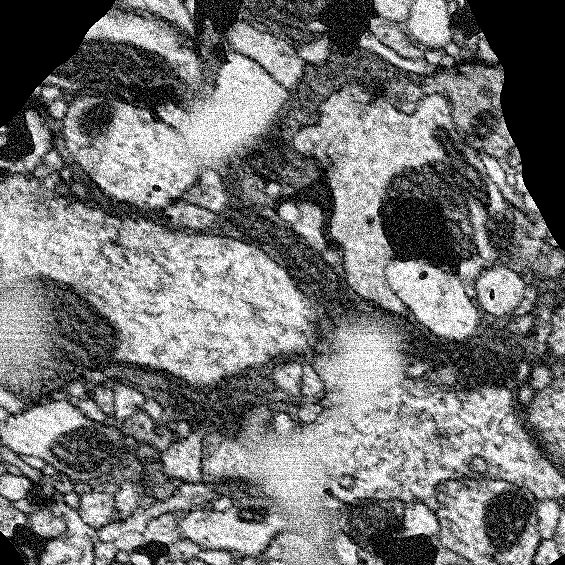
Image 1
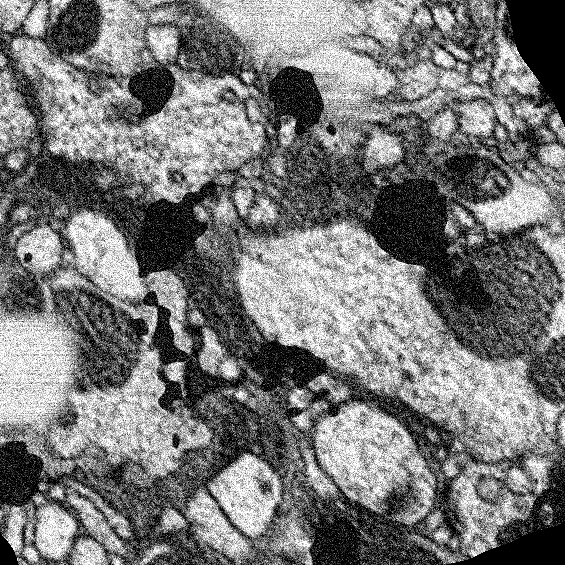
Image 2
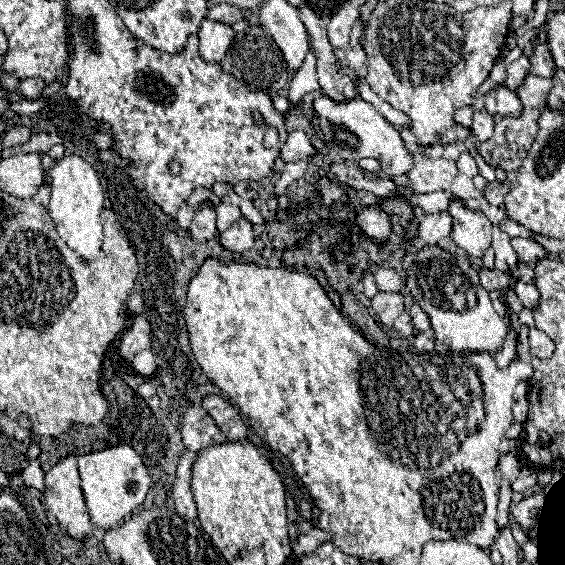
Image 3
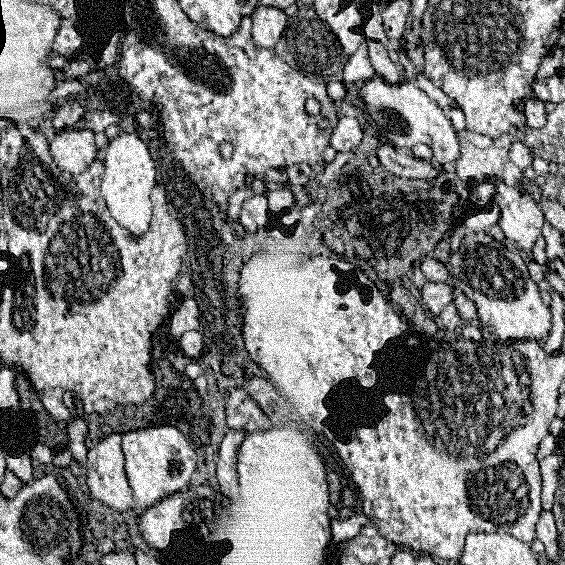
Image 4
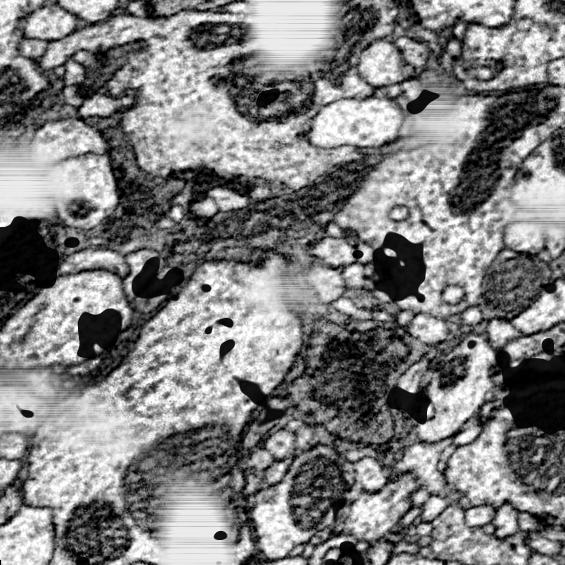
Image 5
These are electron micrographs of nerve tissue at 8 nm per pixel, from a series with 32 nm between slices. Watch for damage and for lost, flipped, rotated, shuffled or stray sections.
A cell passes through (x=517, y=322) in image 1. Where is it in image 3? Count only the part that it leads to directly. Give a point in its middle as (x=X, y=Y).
(x=17, y=135)

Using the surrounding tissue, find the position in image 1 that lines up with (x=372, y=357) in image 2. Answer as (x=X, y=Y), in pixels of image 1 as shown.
(x=152, y=253)

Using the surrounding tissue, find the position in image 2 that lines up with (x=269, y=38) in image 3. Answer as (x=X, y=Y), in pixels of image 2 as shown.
(x=211, y=21)

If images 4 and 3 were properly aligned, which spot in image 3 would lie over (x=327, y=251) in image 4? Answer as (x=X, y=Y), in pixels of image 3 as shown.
(x=278, y=266)

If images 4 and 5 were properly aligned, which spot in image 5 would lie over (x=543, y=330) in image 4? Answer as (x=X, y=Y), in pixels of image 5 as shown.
(x=264, y=554)

